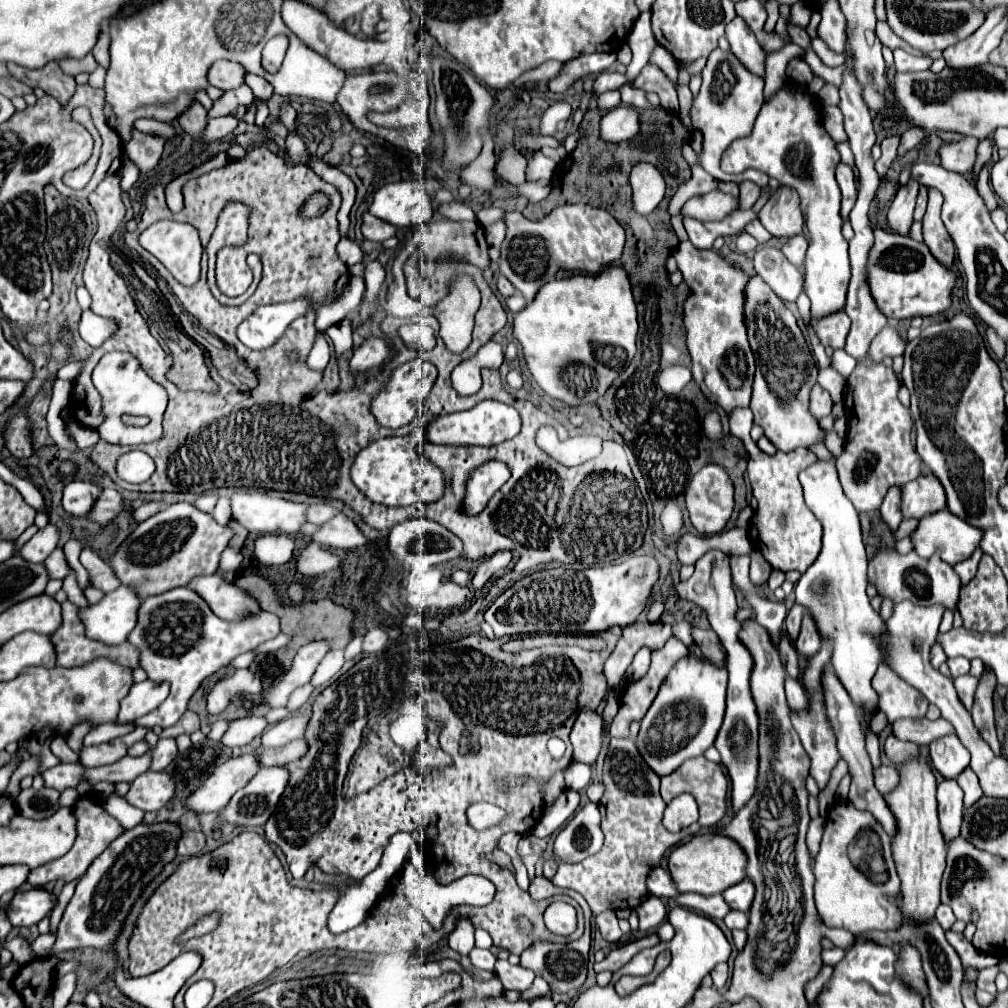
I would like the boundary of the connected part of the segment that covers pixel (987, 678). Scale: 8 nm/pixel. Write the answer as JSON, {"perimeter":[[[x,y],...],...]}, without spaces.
{"perimeter":[[[993,671],[991,673],[983,673],[977,693],[975,693],[975,703],[971,709],[975,727],[981,731],[981,737],[989,743],[989,747],[997,753],[1001,753],[1001,743],[997,739],[997,731],[995,731],[995,719],[993,719],[993,695],[995,689],[995,679],[993,679]]]}

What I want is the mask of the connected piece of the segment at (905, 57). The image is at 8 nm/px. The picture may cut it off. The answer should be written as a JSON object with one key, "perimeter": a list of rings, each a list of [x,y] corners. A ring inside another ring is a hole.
{"perimeter":[[[895,51],[895,67],[897,71],[925,71],[929,69],[931,59],[925,57],[913,57],[905,51]]]}

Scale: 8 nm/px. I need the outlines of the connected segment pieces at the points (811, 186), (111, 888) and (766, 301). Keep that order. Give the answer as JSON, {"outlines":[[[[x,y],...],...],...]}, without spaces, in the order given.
{"outlines":[[[[785,85],[769,103],[761,107],[753,133],[733,141],[721,159],[721,169],[725,173],[757,169],[801,195],[801,211],[805,217],[803,237],[809,243],[803,263],[803,289],[811,299],[813,319],[833,315],[845,307],[845,293],[851,279],[847,241],[841,235],[841,191],[835,181],[835,165],[839,159],[835,141],[821,125],[819,107],[805,87],[793,89],[793,85]]],[[[141,823],[111,841],[111,845],[89,865],[85,875],[77,881],[75,893],[59,923],[57,941],[49,957],[77,947],[97,947],[103,951],[111,951],[123,919],[131,911],[141,889],[151,879],[155,879],[155,875],[161,873],[165,863],[175,857],[175,845],[179,835],[181,829],[173,823]]],[[[753,275],[745,285],[743,315],[757,365],[749,403],[749,409],[753,411],[753,423],[759,425],[765,437],[781,451],[793,451],[797,447],[823,441],[823,431],[819,429],[817,419],[809,415],[807,401],[817,379],[817,363],[797,325],[795,315],[757,275]]]]}

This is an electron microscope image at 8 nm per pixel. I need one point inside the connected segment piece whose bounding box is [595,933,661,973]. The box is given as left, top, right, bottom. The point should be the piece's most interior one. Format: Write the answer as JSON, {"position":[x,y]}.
{"position":[619,956]}

